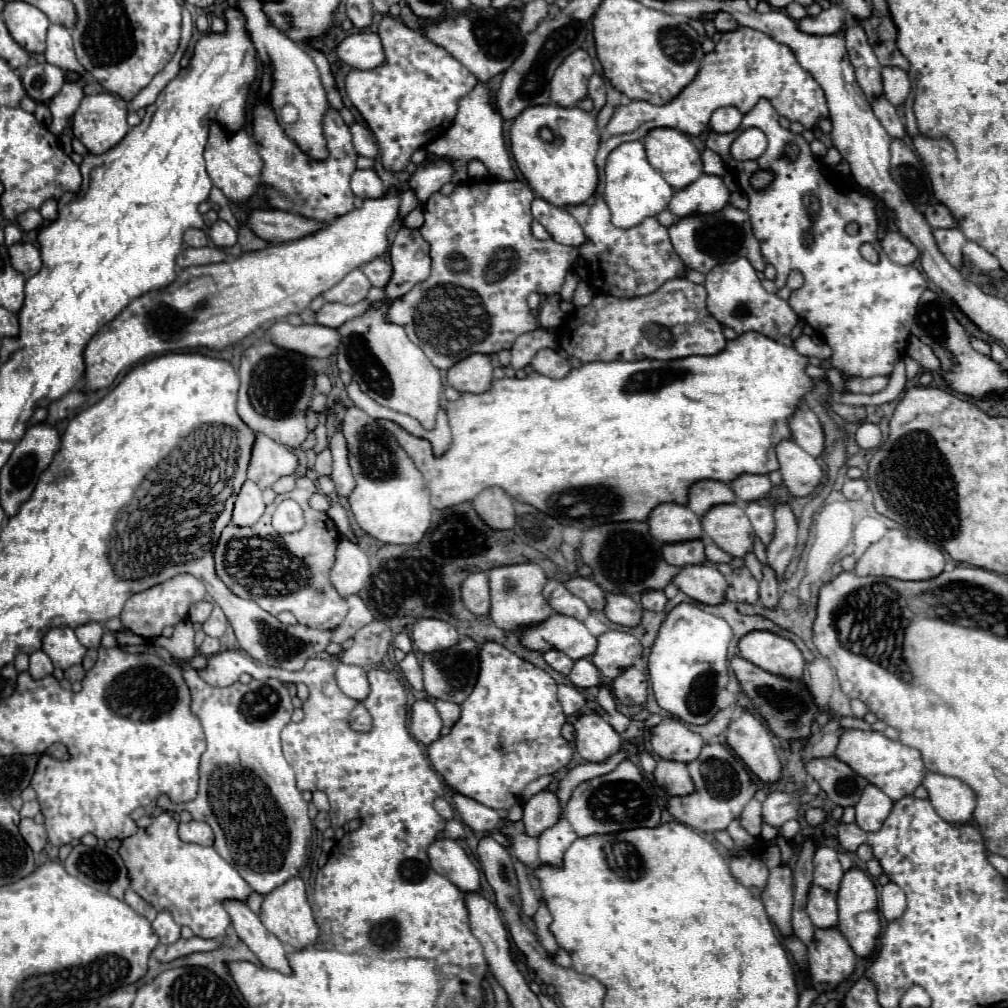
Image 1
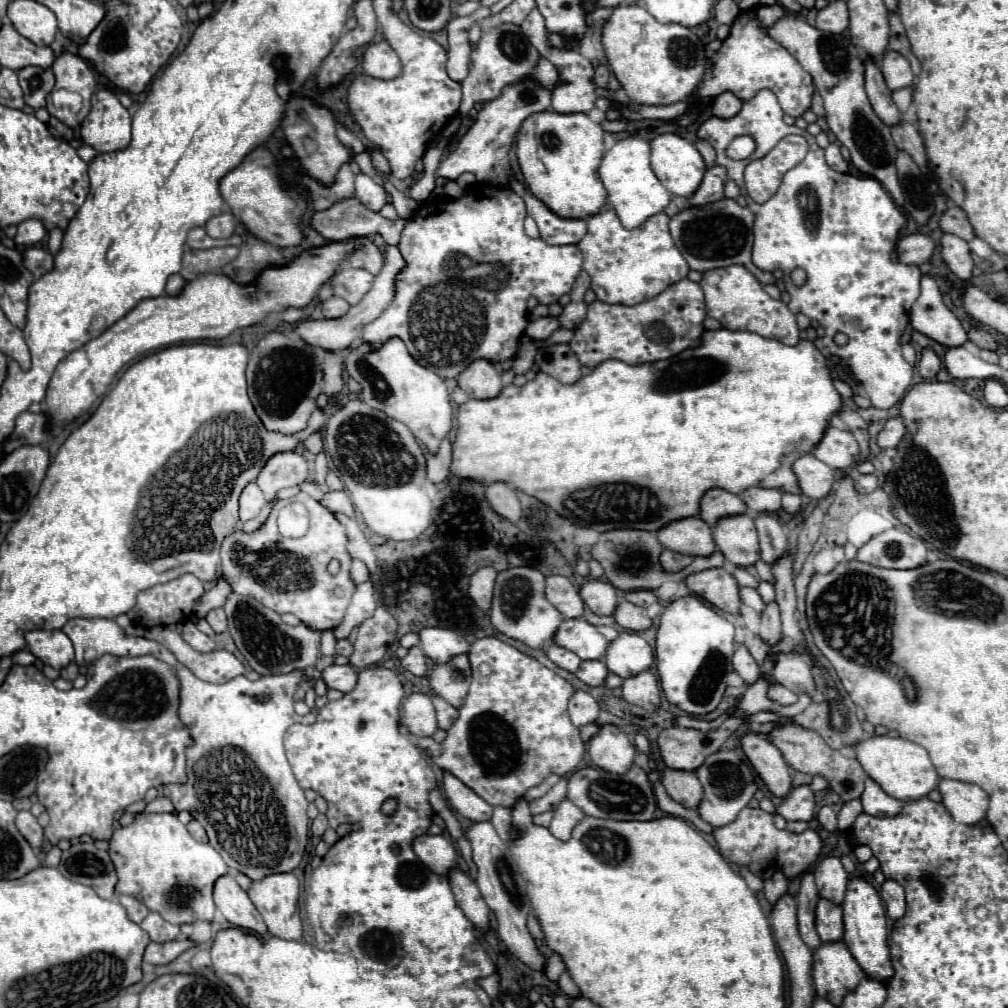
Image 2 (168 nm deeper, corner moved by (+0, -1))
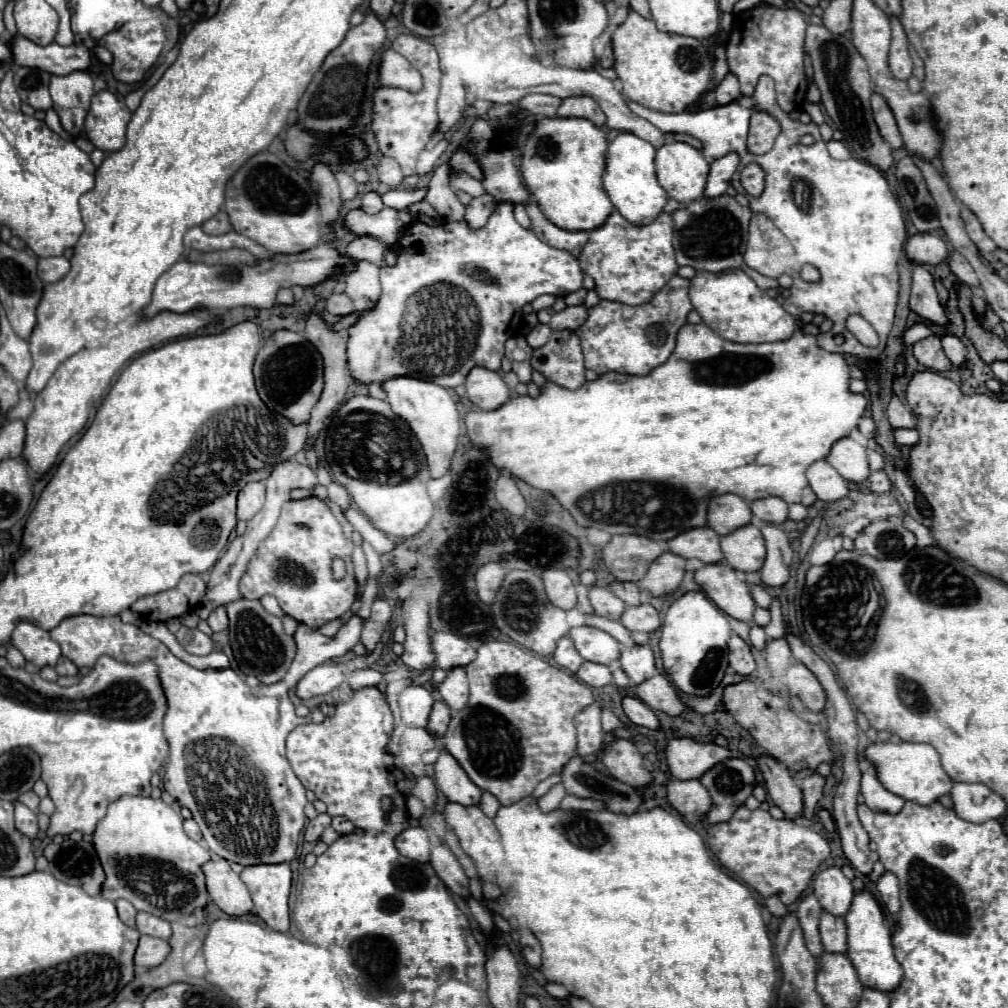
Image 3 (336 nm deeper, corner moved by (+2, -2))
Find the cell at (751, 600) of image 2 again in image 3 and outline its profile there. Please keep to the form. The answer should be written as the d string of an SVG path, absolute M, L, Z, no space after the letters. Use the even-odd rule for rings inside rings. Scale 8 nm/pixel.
M753 625L753 627L751 627L751 645L753 645L757 651L763 651L765 645L767 645L767 641L769 641L769 639L767 639L763 627Z

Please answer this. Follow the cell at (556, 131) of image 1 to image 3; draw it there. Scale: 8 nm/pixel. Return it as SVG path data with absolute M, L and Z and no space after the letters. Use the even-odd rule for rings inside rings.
M539 119L533 133L525 139L525 159L521 153L521 173L531 191L533 201L545 217L565 231L593 231L605 223L613 211L613 203L603 187L603 171L607 157L605 133L587 119Z

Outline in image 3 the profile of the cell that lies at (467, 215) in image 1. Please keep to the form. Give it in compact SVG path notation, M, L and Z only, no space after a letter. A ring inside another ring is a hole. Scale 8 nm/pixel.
M499 203L489 223L481 229L469 229L465 221L437 227L415 221L413 227L403 231L399 241L403 251L397 265L381 267L383 293L377 305L347 329L349 371L361 385L385 383L385 379L409 375L441 387L457 387L465 383L465 375L473 367L499 371L505 353L503 345L513 337L523 305L539 295L567 295L583 287L579 261L569 251L549 247L537 239L533 229L521 227L509 203Z

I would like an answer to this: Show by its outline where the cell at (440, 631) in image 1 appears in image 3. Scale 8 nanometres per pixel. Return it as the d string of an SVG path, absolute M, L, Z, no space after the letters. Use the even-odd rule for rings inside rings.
M435 633L433 651L437 657L435 665L445 671L451 671L453 667L465 667L477 657L477 651L465 639L453 633Z

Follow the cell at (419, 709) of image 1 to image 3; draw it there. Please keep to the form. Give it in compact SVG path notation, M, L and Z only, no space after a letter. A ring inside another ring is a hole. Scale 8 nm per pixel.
M411 685L403 689L399 695L403 723L409 727L427 727L433 703L435 703L433 695L421 685Z

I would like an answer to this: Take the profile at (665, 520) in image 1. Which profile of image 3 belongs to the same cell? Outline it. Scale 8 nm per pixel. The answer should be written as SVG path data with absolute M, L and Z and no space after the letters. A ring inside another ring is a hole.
M699 527L699 529L677 535L677 539L671 539L669 551L685 559L699 559L703 563L719 563L723 559L719 541L721 537L711 527Z

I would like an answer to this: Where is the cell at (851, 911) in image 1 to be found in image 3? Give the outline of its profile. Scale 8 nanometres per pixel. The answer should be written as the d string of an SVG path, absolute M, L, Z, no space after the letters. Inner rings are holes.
M859 891L853 897L851 909L845 915L847 923L847 945L849 945L849 959L853 967L857 967L857 975L865 987L873 987L877 991L891 993L899 987L903 979L903 967L893 955L893 945L891 945L891 929L885 921L885 915L875 901L875 897L869 891Z

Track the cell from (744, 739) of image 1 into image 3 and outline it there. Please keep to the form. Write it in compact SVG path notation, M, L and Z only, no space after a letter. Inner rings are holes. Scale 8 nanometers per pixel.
M769 755L759 757L757 763L763 771L767 793L773 799L773 803L785 813L787 819L801 817L803 815L803 795L801 795L799 785L789 775L789 771Z

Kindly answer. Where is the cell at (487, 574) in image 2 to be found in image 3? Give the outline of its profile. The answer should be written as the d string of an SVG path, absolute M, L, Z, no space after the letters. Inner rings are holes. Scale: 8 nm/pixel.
M485 563L475 573L477 595L483 603L493 603L497 589L501 587L501 579L505 579L507 569L501 563Z

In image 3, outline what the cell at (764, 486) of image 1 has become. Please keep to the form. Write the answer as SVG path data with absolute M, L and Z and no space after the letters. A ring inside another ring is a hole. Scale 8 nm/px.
M767 497L767 499L757 499L751 503L753 515L757 515L765 523L781 525L783 521L789 519L789 505L779 499L779 497Z

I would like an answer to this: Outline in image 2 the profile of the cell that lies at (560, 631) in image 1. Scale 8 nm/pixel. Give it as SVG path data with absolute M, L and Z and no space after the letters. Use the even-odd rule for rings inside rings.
M583 618L563 620L563 626L555 632L553 642L575 652L581 660L601 660L609 646L609 640Z

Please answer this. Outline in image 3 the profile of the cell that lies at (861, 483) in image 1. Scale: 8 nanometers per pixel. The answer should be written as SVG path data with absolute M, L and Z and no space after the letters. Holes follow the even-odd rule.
M875 471L875 473L871 473L871 477L869 477L869 489L873 491L873 493L887 493L887 491L891 491L891 481L889 481L889 477L887 477L887 473L885 471Z

